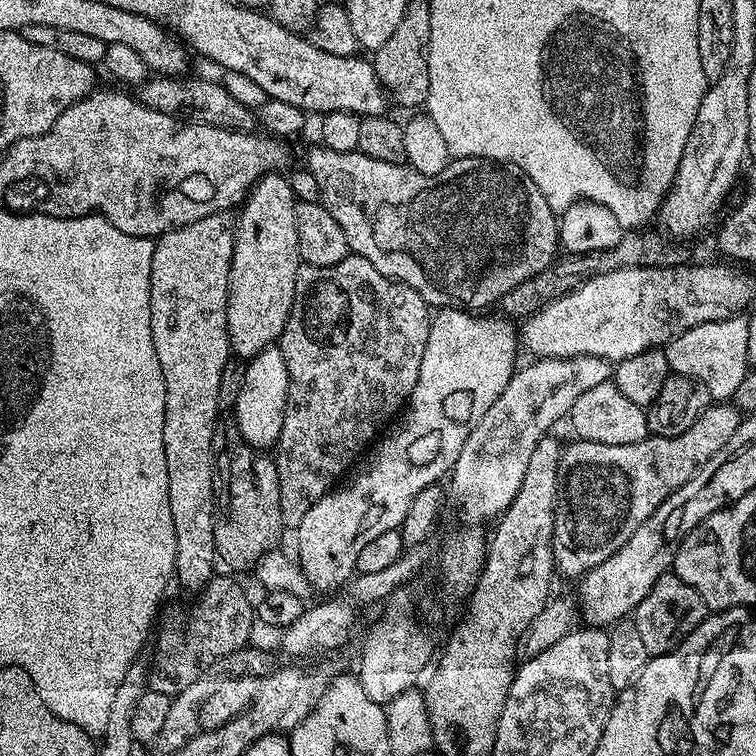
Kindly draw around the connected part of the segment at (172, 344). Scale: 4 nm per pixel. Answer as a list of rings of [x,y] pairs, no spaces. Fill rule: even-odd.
[[[204,214],[201,220],[193,219],[191,222],[177,226],[170,232],[164,233],[155,241],[152,249],[152,269],[150,270],[150,326],[154,338],[154,348],[158,354],[158,362],[162,366],[162,378],[166,386],[166,414],[164,415],[164,449],[166,450],[166,468],[168,470],[168,493],[170,494],[170,512],[174,518],[174,532],[176,534],[176,571],[175,579],[180,579],[180,584],[190,591],[199,593],[214,575],[212,567],[218,564],[214,530],[218,512],[218,492],[212,489],[214,484],[214,452],[212,456],[212,443],[216,440],[216,412],[220,408],[218,402],[218,386],[222,382],[222,370],[230,359],[230,341],[228,338],[228,286],[232,279],[232,255],[236,249],[236,236],[234,228],[228,225],[227,215]]]

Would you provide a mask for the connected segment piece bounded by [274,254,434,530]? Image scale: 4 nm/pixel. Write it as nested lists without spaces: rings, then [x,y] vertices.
[[[349,254],[342,262],[338,262],[329,268],[311,269],[308,281],[301,283],[298,288],[298,307],[295,309],[295,318],[288,320],[284,327],[284,333],[280,335],[278,347],[284,356],[286,370],[288,371],[288,404],[284,407],[284,421],[280,438],[275,445],[276,452],[276,480],[275,488],[280,495],[280,509],[285,529],[295,530],[299,528],[302,518],[306,518],[317,500],[321,500],[326,493],[337,487],[340,475],[355,462],[360,456],[360,451],[375,438],[380,432],[380,427],[395,414],[403,409],[411,401],[412,391],[416,388],[418,374],[422,370],[422,354],[426,354],[426,342],[430,338],[430,330],[434,319],[427,300],[422,298],[420,292],[415,292],[410,286],[401,284],[399,280],[392,280],[386,274],[382,274],[374,268],[374,262],[370,262],[362,256]]]

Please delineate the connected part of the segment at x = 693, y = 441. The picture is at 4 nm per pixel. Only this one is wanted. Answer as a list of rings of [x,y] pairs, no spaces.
[[[728,402],[713,403],[690,430],[681,436],[654,436],[649,434],[642,442],[630,442],[626,446],[610,446],[593,440],[573,439],[573,444],[563,449],[560,454],[560,487],[556,497],[556,510],[552,518],[552,562],[557,573],[579,578],[594,566],[606,562],[620,547],[628,541],[630,534],[642,526],[738,430],[742,419],[740,409]]]

